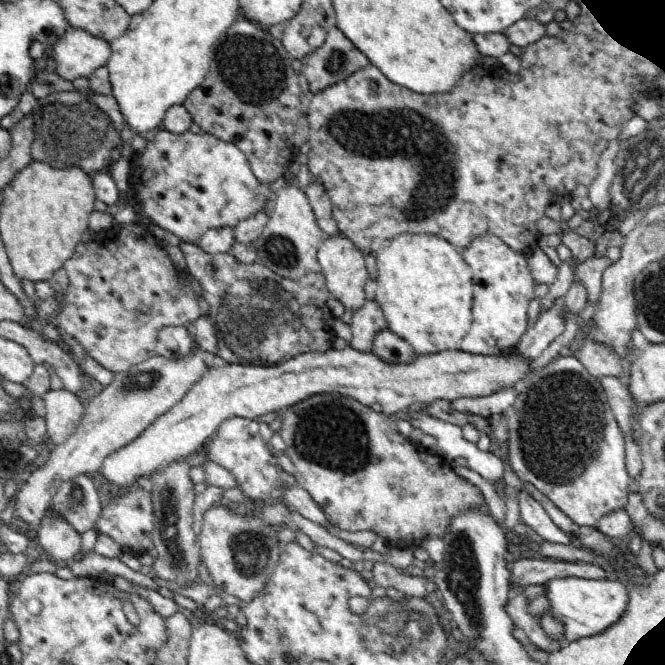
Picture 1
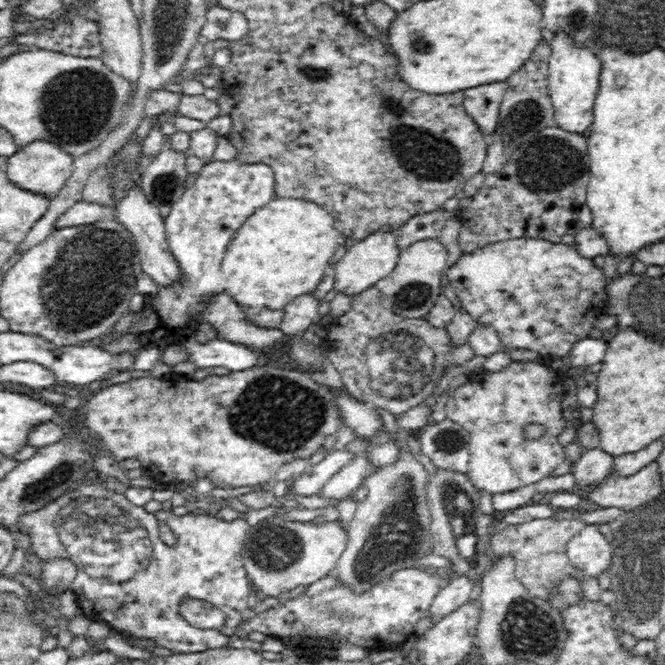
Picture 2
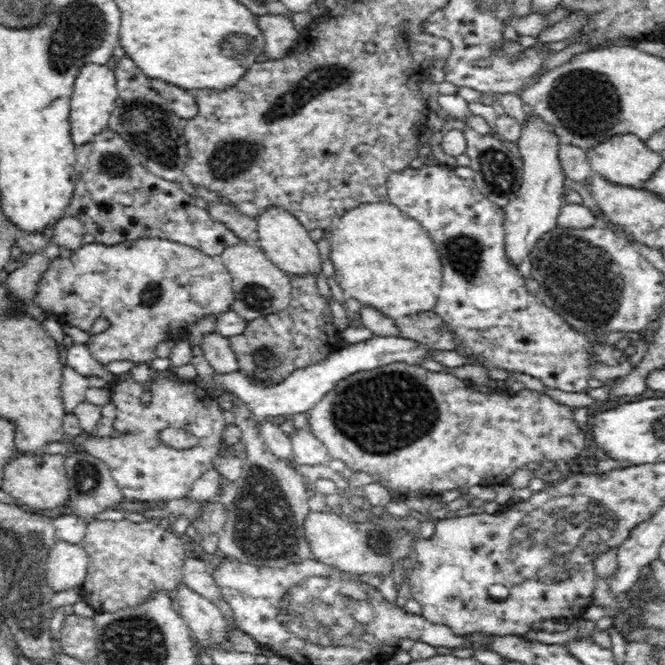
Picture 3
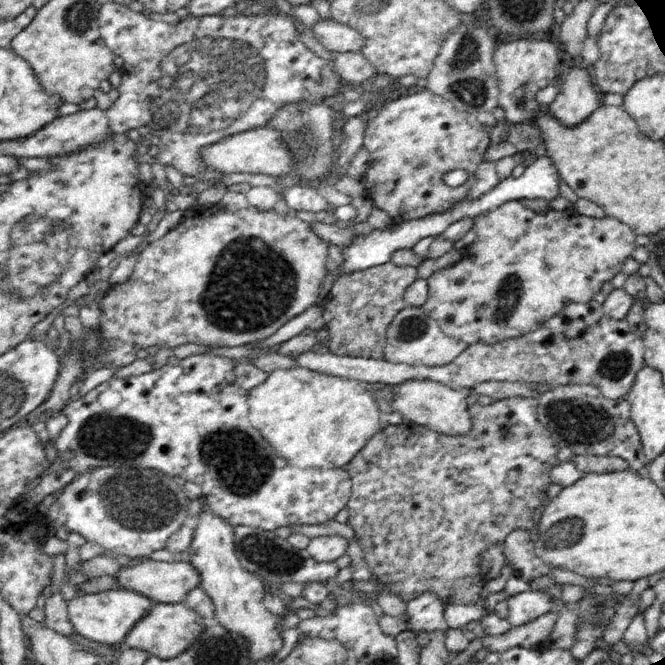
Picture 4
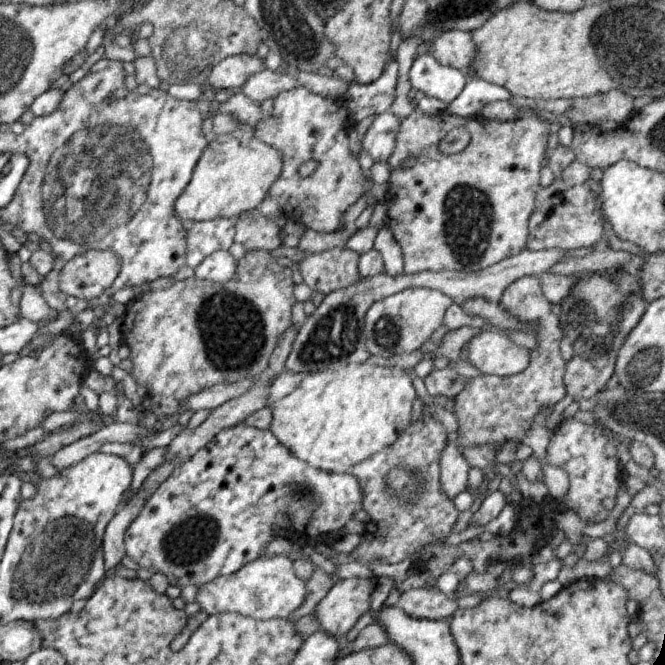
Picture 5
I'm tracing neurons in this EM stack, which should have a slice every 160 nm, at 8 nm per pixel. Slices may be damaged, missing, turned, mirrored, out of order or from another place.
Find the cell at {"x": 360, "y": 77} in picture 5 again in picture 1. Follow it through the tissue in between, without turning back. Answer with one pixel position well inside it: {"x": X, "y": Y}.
{"x": 0, "y": 304}

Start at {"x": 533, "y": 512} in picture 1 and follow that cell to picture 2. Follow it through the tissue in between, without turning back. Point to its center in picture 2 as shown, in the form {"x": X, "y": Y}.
{"x": 28, "y": 373}

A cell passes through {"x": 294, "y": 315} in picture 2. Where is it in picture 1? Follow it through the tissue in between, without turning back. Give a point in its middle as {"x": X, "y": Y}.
{"x": 367, "y": 323}

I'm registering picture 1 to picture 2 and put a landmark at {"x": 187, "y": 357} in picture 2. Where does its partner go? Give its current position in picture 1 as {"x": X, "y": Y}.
{"x": 437, "y": 436}

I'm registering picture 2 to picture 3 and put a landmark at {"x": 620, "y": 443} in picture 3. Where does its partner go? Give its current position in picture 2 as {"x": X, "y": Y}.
{"x": 44, "y": 443}

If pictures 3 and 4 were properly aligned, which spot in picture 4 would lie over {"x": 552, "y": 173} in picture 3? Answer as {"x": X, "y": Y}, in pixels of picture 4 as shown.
{"x": 214, "y": 577}

